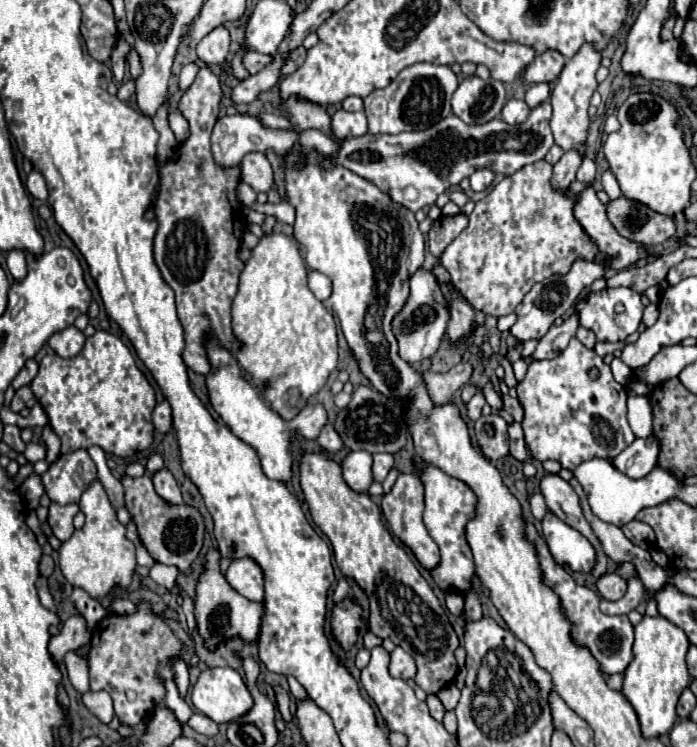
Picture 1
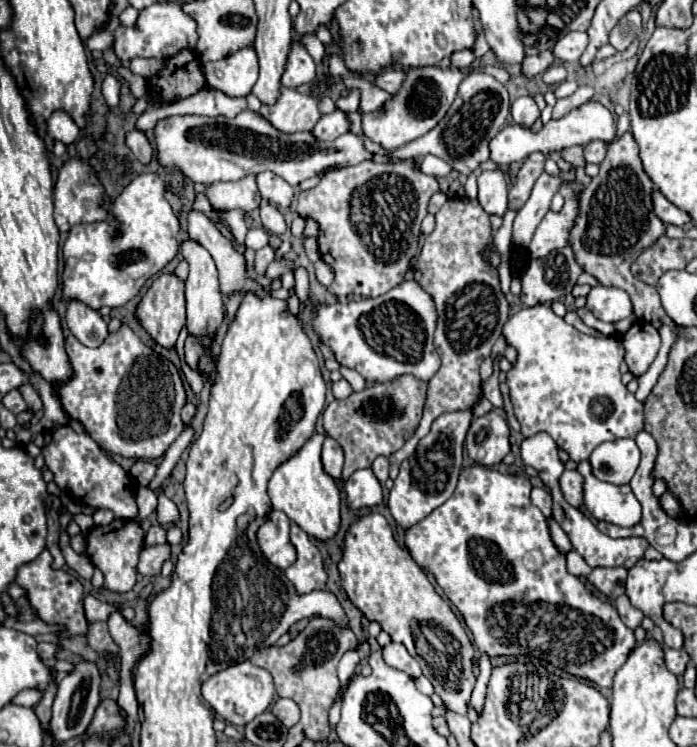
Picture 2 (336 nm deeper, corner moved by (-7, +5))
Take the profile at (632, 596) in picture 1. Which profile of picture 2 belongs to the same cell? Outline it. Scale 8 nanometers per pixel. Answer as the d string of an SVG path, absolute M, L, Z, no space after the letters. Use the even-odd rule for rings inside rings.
M625 594L617 598L615 608L617 608L621 620L625 622L625 626L629 626L629 628L635 630L635 628L641 624L641 620L643 620L643 612L639 612L639 608L635 608L635 606L629 602L629 598L627 598Z

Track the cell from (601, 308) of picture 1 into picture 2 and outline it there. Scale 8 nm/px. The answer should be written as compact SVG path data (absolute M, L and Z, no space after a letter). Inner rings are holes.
M593 286L587 294L587 308L603 322L619 322L633 312L631 298L621 288Z

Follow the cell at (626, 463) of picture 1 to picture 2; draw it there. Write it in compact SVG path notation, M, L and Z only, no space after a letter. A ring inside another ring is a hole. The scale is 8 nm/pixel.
M633 438L603 442L589 458L593 474L599 480L611 484L629 484L639 466L639 460L641 454Z

